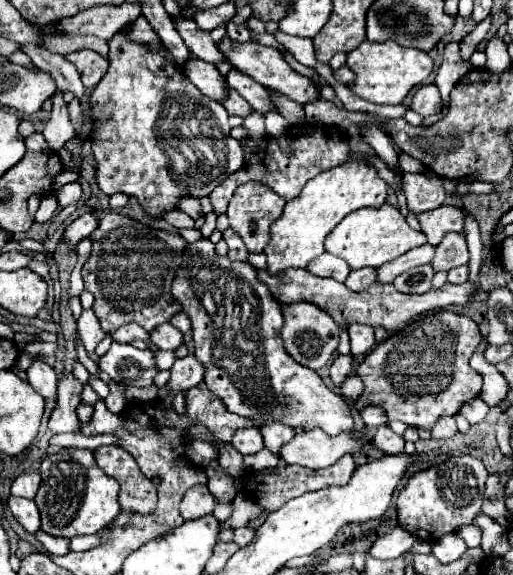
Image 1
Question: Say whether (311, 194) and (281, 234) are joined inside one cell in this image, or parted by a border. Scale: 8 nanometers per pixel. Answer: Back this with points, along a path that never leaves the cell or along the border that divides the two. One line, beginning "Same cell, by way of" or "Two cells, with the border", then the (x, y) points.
Same cell, by way of (303, 219)

